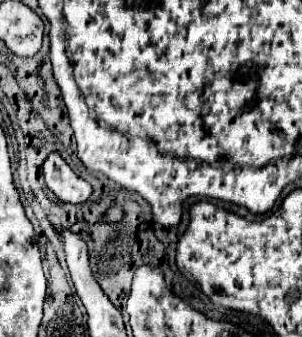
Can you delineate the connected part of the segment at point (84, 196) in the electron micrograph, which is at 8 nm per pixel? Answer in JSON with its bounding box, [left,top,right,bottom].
[43,153,91,203]

